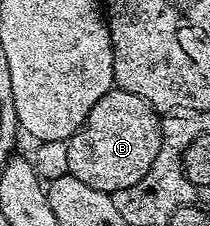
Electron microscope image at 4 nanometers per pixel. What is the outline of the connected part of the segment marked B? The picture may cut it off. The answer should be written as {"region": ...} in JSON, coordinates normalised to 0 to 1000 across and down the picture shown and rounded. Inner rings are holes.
{"region":[[[533,385],[524,407],[424,487],[395,553],[319,624],[329,774],[443,841],[548,850],[652,819],[690,783],[767,642],[762,500],[710,451]]]}

